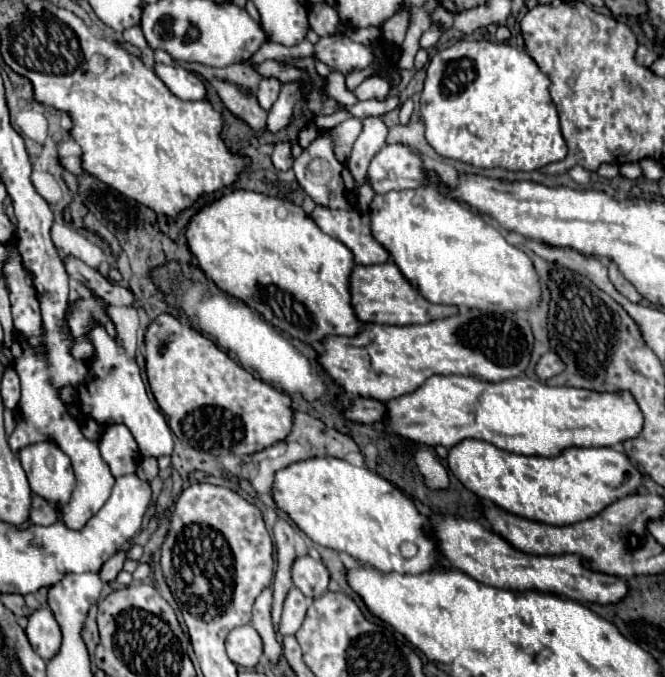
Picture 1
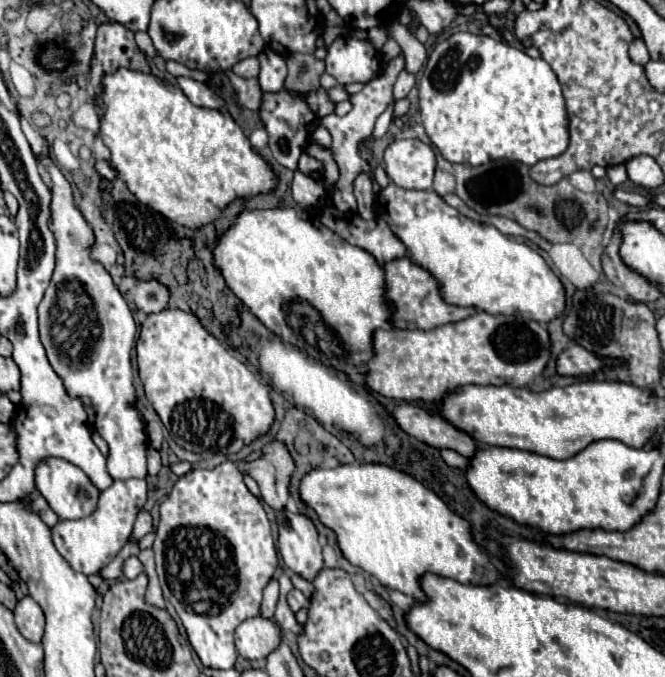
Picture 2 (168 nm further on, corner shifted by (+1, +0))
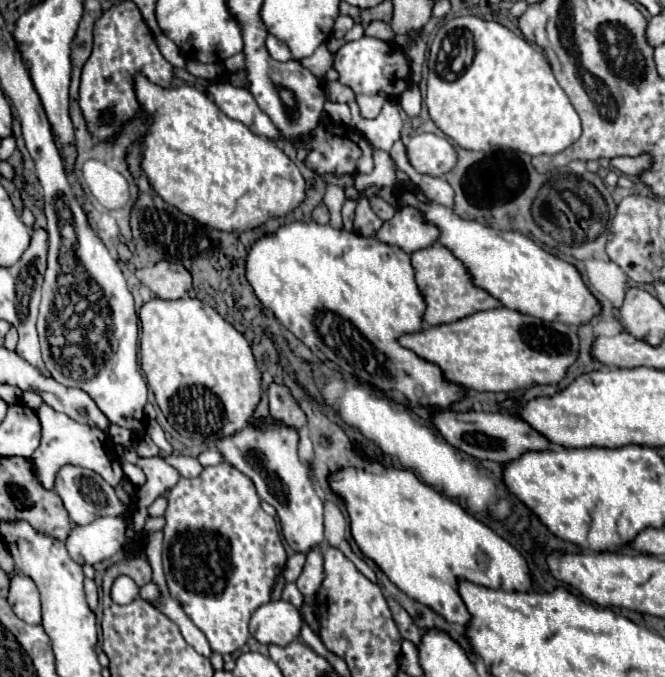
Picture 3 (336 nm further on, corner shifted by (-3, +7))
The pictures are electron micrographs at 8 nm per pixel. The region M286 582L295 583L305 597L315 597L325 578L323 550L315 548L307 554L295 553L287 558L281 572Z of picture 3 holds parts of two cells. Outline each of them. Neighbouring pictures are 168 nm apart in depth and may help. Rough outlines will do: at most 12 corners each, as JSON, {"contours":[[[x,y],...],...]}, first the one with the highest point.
{"contours":[[[323,550],[307,552],[296,586],[315,597],[325,578]],[[306,555],[287,558],[281,572],[286,582],[296,583],[302,574]]]}

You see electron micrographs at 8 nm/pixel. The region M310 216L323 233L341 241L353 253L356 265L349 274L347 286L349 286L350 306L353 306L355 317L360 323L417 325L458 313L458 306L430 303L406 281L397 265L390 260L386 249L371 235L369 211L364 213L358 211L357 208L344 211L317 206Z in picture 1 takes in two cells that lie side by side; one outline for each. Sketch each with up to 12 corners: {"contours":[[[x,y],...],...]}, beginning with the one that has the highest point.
{"contours":[[[317,206],[311,219],[356,265],[390,261],[371,235],[370,212]],[[392,260],[354,265],[347,286],[362,324],[425,324],[458,306],[433,304]]]}

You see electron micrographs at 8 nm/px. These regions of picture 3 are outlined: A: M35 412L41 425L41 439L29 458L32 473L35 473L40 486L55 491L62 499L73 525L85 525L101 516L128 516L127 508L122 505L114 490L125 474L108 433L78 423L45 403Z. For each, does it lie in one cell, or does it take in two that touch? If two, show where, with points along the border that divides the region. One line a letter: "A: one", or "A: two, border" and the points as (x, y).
A: two, border (113, 487), (96, 471), (80, 465), (66, 463), (57, 470), (53, 489)

